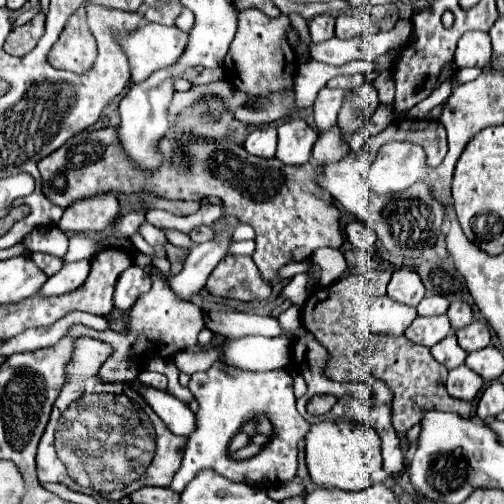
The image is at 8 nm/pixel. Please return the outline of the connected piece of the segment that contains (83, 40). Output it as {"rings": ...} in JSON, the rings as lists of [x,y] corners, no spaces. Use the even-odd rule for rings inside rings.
{"rings":[[[80,6],[64,26],[58,42],[48,52],[48,64],[56,69],[82,74],[91,69],[97,57],[97,45],[88,30],[86,10]]]}

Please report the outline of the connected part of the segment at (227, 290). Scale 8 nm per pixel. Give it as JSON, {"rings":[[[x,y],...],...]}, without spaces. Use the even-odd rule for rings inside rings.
{"rings":[[[228,254],[208,276],[206,288],[210,290],[210,294],[214,296],[222,296],[222,298],[234,298],[234,300],[244,300],[244,302],[252,302],[256,300],[266,300],[272,292],[272,286],[262,278],[260,270],[256,268],[254,260],[248,256],[236,256],[236,254]]]}

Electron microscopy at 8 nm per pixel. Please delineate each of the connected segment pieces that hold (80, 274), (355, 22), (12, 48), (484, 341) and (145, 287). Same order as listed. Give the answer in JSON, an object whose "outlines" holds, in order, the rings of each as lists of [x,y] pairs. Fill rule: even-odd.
{"outlines":[[[[80,260],[74,264],[64,264],[62,270],[54,276],[50,276],[42,288],[38,290],[38,296],[50,298],[50,296],[62,296],[68,292],[74,292],[80,288],[90,274],[90,260]]],[[[338,16],[336,18],[336,38],[340,40],[348,40],[348,38],[354,38],[358,34],[362,34],[362,22],[356,18],[356,16]]],[[[40,8],[38,14],[26,24],[13,29],[6,39],[4,50],[8,50],[14,56],[22,56],[34,49],[38,38],[44,33],[44,10]]],[[[472,322],[460,330],[456,330],[456,338],[458,344],[466,350],[466,352],[474,352],[474,350],[482,350],[490,344],[490,330],[484,322]]],[[[132,264],[118,278],[116,292],[114,292],[114,308],[130,310],[136,304],[136,300],[142,294],[146,294],[150,288],[152,288],[150,274],[146,274],[140,266]]]]}

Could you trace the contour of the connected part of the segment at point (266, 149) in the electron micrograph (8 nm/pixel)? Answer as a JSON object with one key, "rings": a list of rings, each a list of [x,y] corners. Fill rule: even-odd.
{"rings":[[[258,128],[248,134],[244,148],[260,158],[272,158],[276,154],[276,128]]]}

